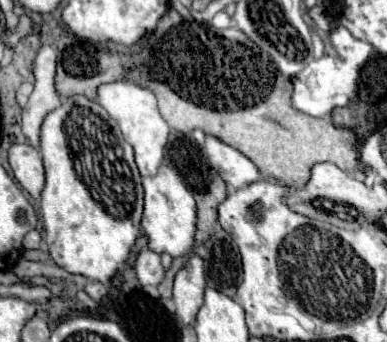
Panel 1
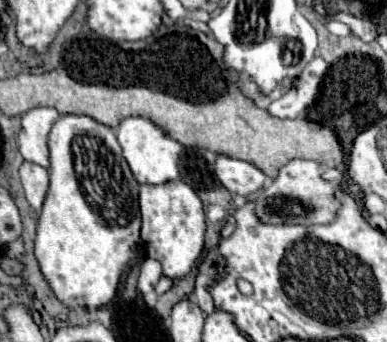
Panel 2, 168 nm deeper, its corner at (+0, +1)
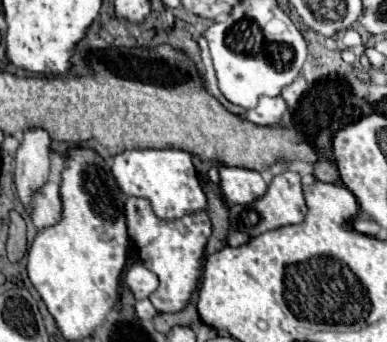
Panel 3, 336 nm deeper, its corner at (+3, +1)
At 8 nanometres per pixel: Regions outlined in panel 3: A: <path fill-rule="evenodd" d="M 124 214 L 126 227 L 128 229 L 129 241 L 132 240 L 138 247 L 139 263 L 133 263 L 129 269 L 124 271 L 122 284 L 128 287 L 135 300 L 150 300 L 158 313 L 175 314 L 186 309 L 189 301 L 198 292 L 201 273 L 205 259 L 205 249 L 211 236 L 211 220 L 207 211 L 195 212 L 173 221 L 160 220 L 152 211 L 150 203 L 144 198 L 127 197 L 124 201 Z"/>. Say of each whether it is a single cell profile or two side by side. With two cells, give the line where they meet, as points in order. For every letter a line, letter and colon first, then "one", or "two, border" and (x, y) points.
A: two, border (139, 263), (141, 262), (157, 277), (157, 288), (149, 297)

